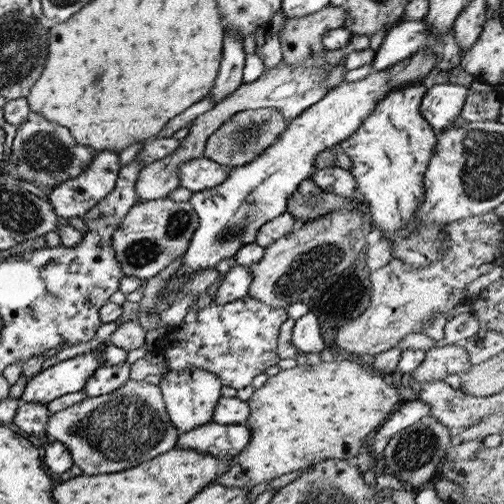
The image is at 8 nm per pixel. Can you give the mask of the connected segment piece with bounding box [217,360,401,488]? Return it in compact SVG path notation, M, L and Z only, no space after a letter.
M332 360L328 362L320 362L316 365L302 364L296 367L281 370L274 376L268 376L266 383L256 389L251 396L247 399L247 404L250 406L250 416L246 420L246 427L250 428L250 440L248 444L233 458L230 470L226 474L222 474L217 480L218 483L226 487L246 487L252 488L261 482L266 480L272 480L282 476L282 474L288 474L288 472L296 472L297 470L307 468L316 462L322 462L322 460L336 459L339 461L355 461L355 457L360 452L362 444L364 444L366 436L377 430L388 418L395 412L400 402L400 394L396 389L396 384L393 383L393 378L387 375L376 373L368 365L361 363L361 361L350 360Z

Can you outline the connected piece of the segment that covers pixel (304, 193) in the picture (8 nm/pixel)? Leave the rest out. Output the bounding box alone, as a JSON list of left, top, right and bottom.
[286,176,353,225]

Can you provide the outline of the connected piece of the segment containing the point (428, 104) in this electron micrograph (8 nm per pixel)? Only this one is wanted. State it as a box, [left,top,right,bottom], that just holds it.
[420,83,471,134]

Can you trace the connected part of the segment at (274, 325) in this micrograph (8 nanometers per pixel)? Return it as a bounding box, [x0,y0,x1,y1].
[155,295,288,390]

